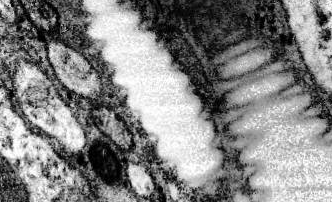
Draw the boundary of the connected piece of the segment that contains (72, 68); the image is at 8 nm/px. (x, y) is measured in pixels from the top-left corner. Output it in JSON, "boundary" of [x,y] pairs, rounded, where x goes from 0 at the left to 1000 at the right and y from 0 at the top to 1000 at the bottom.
{"boundary":[[[157,198],[145,208],[145,297],[199,446],[277,505],[307,475],[307,396],[241,257],[217,248],[193,208]]]}

